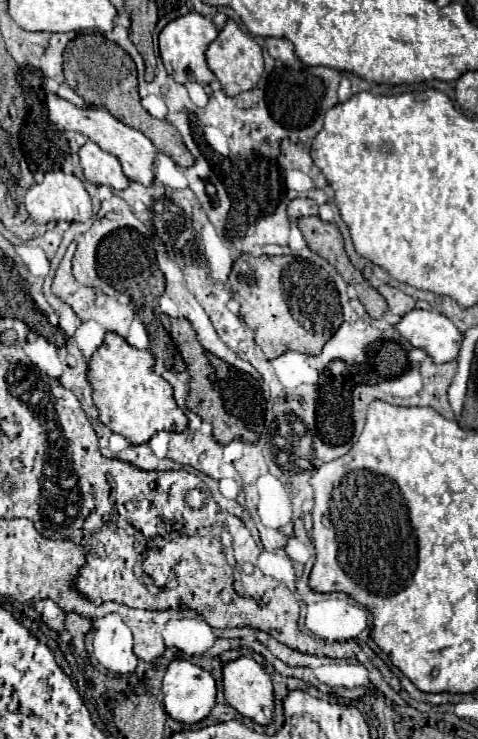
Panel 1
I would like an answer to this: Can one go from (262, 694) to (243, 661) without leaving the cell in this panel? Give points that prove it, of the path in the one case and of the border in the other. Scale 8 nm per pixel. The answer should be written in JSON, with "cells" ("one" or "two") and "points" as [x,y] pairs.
{"cells":"one","points":[[264,684]]}

